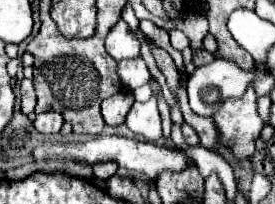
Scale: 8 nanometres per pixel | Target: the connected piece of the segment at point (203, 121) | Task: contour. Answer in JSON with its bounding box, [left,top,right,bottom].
[177,84,219,150]

